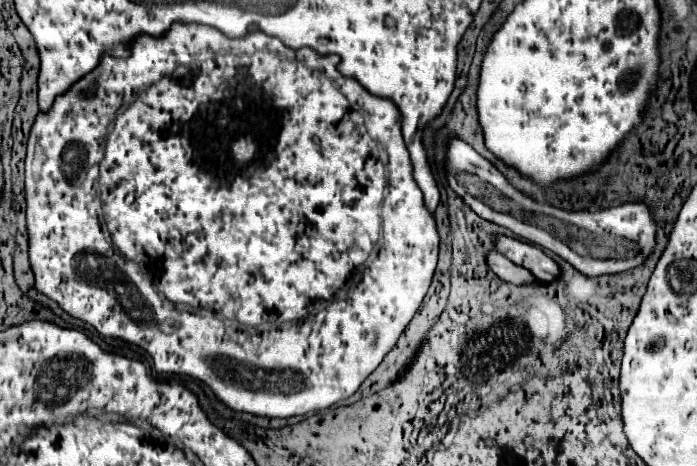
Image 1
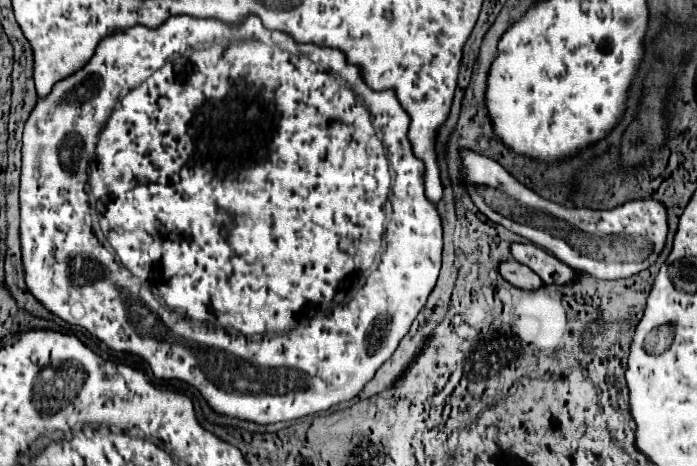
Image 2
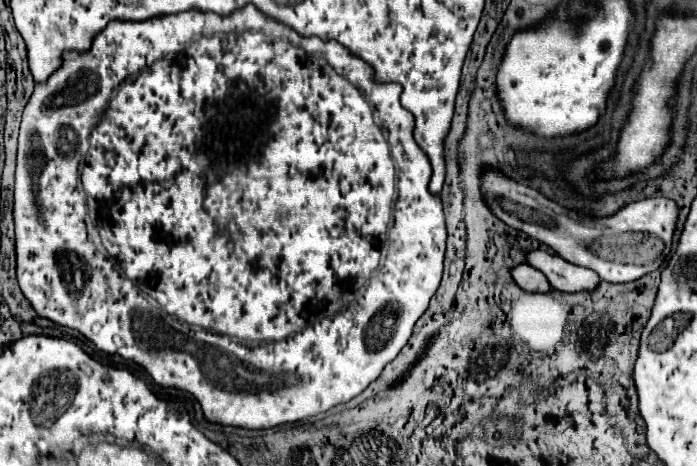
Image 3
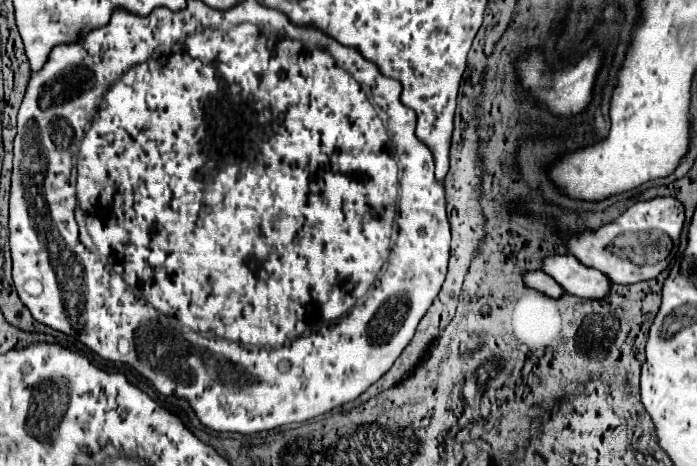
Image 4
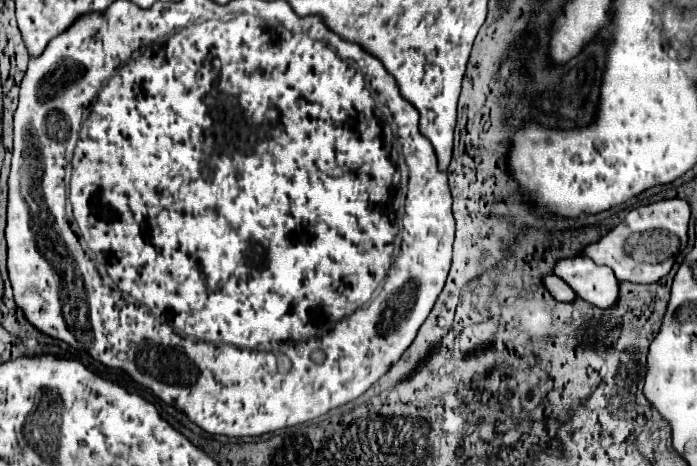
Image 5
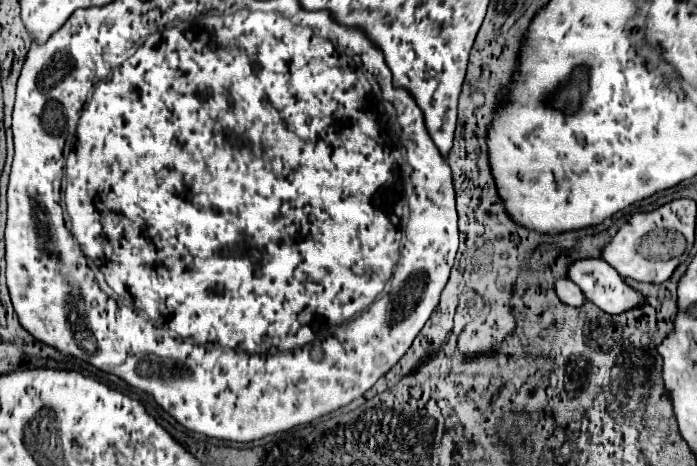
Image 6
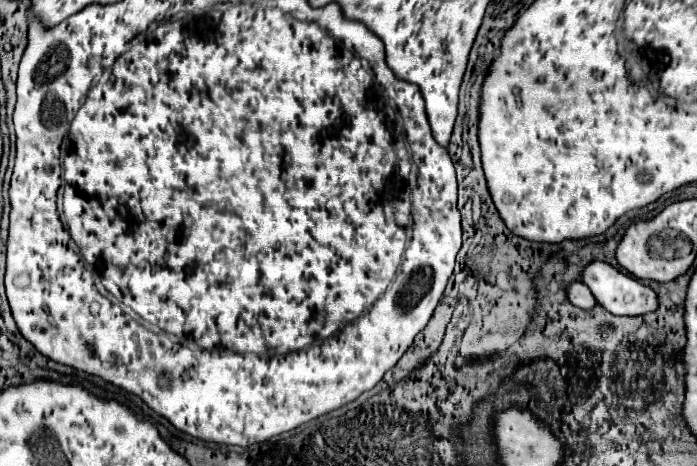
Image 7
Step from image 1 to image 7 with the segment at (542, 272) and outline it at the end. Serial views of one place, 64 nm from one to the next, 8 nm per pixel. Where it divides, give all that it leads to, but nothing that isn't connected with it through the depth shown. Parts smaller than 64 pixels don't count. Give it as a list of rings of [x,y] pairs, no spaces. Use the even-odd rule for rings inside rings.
[[[602,260],[588,262],[584,266],[584,270],[580,272],[580,282],[586,284],[592,292],[592,296],[596,296],[596,302],[612,314],[624,314],[624,316],[648,314],[648,312],[656,310],[656,306],[658,306],[658,298],[656,298],[656,292],[652,288],[642,286],[636,278],[622,274],[618,268],[614,268],[608,262],[602,262]]]

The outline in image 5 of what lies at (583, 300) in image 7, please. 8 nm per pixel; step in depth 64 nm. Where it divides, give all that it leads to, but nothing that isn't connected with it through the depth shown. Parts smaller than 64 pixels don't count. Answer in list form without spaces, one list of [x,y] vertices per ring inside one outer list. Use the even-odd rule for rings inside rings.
[[[544,274],[542,276],[542,286],[558,300],[558,302],[572,302],[576,298],[576,294],[572,292],[572,288],[568,288],[568,284],[564,284],[564,280],[560,280],[554,274]]]

